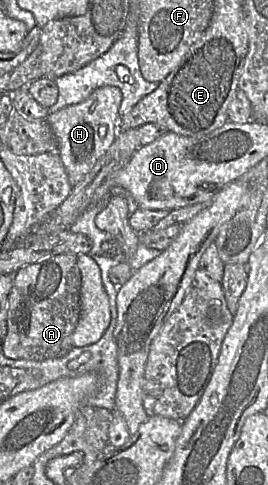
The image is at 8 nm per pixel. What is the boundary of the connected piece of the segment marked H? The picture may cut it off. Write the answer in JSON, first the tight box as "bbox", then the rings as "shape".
{"bbox":[46,86,121,187],"shape":[[[103,86],[94,90],[83,102],[66,106],[46,118],[57,140],[57,152],[72,187],[80,183],[96,162],[108,151],[119,133],[121,90]]]}

